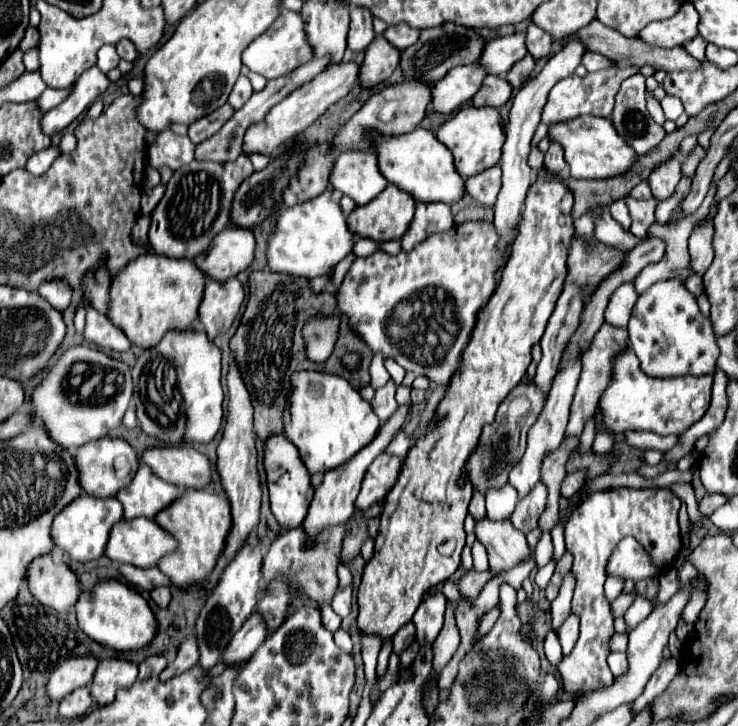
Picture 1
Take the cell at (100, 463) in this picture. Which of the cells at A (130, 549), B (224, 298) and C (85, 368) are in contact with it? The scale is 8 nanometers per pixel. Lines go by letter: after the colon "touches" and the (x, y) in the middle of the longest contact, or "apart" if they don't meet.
A: apart
B: apart
C: touches (90, 441)

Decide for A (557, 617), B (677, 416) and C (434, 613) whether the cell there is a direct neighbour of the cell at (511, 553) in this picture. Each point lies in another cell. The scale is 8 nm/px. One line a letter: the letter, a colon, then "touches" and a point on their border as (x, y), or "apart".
A: apart
B: apart
C: apart

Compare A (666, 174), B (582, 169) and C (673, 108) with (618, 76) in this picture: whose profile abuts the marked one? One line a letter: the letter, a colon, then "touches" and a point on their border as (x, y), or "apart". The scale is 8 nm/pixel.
A: apart
B: touches (579, 116)
C: apart

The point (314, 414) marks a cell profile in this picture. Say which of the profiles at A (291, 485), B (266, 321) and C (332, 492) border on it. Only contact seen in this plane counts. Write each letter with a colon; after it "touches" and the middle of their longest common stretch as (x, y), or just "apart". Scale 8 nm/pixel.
A: touches (298, 453)
B: touches (315, 370)
C: touches (355, 453)

